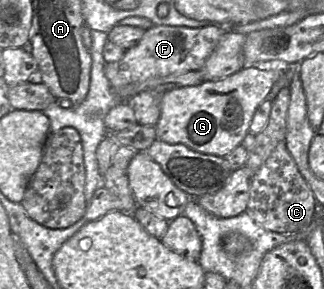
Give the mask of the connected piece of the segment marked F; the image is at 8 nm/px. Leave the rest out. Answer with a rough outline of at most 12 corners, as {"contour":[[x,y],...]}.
{"contour":[[154,25],[121,60],[112,87],[200,71],[225,31]]}

